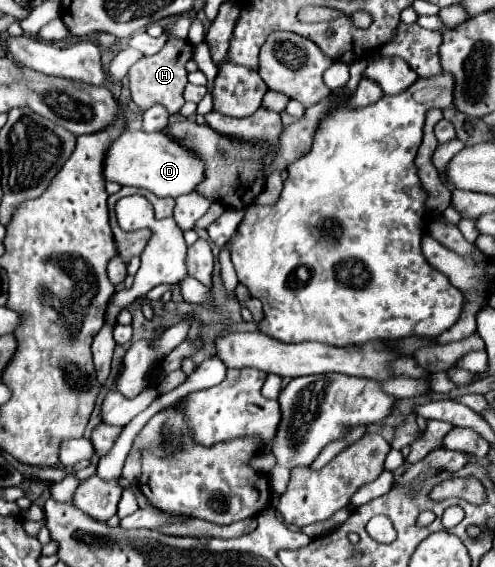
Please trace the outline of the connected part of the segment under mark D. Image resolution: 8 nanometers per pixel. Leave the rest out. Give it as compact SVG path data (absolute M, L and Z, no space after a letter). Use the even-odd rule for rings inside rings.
M123 131L119 139L105 151L105 181L119 185L141 187L157 197L179 197L191 193L203 179L203 161L191 151L185 151L169 135L145 133L145 131Z

